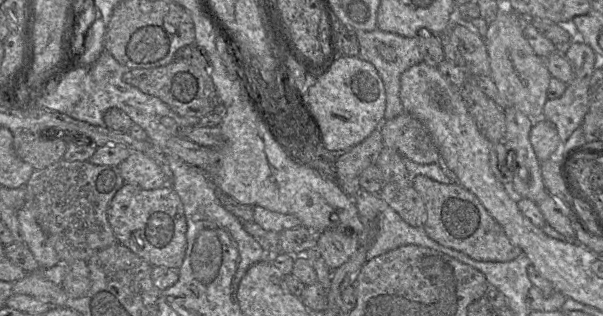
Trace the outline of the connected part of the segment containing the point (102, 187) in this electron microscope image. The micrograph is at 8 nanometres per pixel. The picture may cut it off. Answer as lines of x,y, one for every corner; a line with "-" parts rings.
64,159
41,170
34,170
25,185
25,206
46,233
60,258
60,263
87,261
98,251
117,242
107,218
107,208
115,193
124,185
118,166
95,165
87,161

